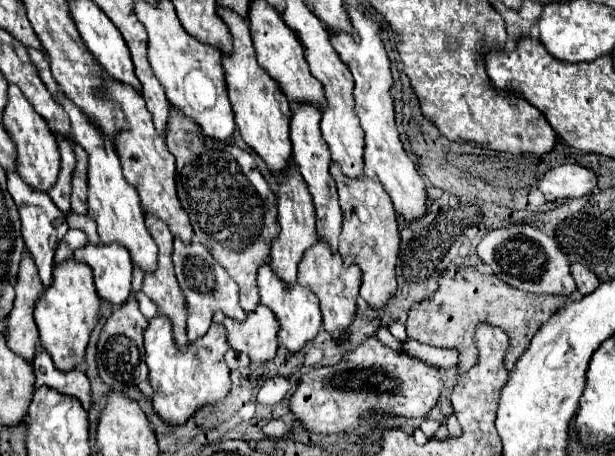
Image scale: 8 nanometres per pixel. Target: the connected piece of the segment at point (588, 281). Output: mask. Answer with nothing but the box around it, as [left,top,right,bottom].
[571,262,599,296]

